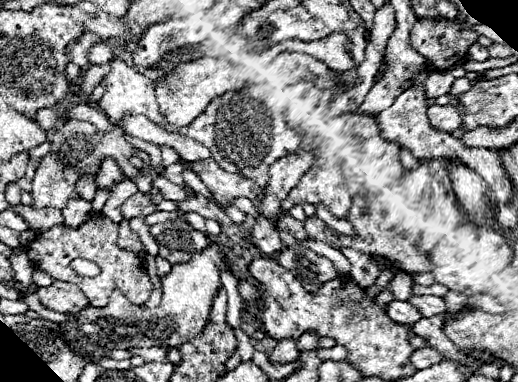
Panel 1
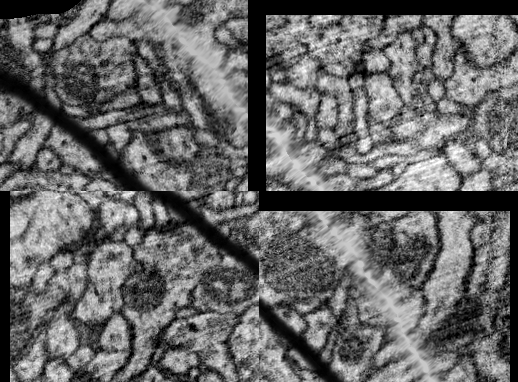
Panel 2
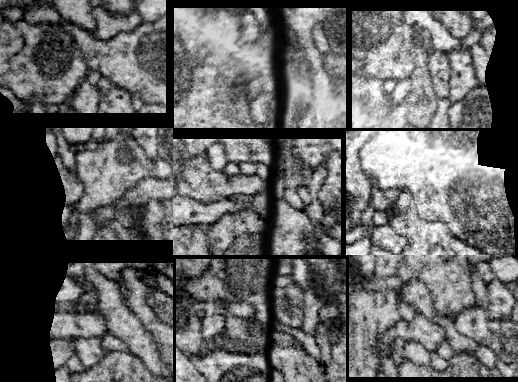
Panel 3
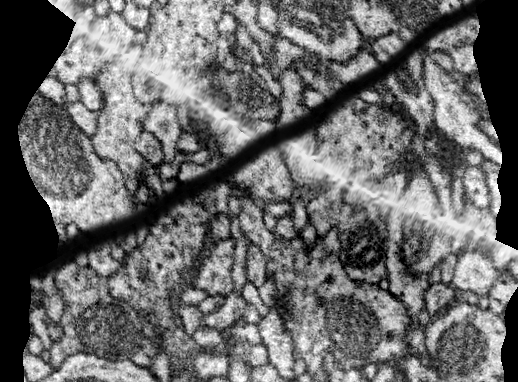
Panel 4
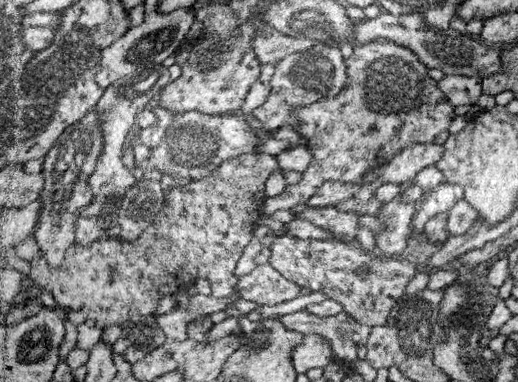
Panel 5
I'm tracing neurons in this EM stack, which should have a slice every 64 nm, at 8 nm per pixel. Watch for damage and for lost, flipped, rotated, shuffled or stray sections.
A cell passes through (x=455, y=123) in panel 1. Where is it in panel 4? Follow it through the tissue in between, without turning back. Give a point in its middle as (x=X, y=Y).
(x=438, y=297)

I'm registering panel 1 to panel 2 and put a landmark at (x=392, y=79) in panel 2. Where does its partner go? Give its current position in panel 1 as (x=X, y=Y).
(x=72, y=184)

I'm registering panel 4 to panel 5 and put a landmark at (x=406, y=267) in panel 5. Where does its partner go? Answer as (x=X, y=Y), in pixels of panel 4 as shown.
(x=172, y=331)

